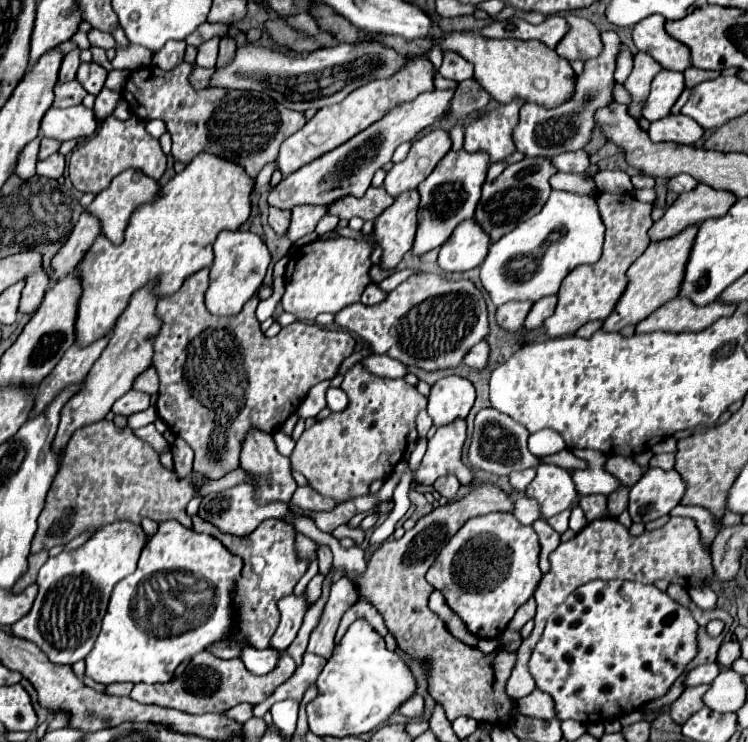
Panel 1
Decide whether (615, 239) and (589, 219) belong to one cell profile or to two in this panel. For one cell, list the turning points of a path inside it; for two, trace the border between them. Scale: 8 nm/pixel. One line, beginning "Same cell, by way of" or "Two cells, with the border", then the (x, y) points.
Two cells, with the border (557, 295), (564, 279), (573, 270), (581, 266), (592, 266), (596, 261), (600, 260), (605, 239), (605, 225), (598, 211), (595, 198), (596, 193)

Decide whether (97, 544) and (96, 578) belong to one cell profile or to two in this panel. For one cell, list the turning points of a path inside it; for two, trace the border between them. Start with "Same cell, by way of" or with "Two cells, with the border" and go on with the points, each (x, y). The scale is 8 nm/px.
Same cell, by way of (95, 561)

